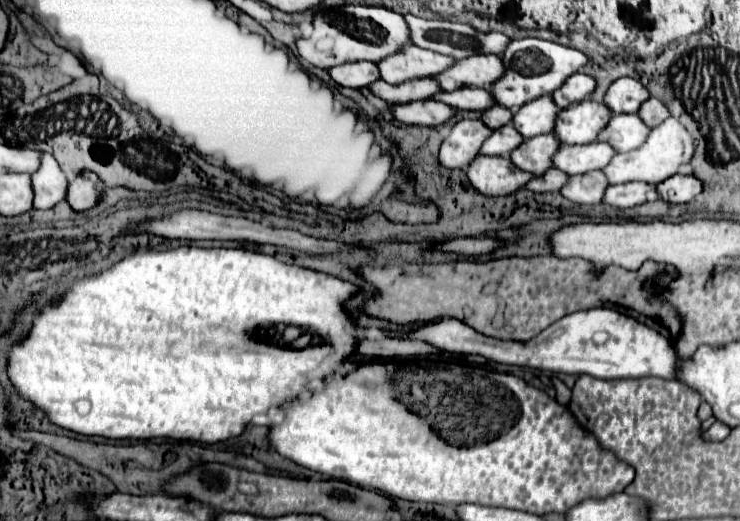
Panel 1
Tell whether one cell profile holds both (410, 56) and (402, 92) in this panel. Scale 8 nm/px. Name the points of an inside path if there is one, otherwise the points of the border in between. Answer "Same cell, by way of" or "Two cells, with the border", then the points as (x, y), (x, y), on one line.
Two cells, with the border (380, 78), (382, 78), (384, 82), (392, 83), (393, 85), (396, 85), (397, 83), (410, 82), (410, 80), (416, 78), (431, 78)

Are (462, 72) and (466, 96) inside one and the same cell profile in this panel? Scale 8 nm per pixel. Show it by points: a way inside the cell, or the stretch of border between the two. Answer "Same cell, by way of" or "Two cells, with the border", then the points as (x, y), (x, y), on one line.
Two cells, with the border (441, 89), (443, 91), (454, 91), (458, 90), (459, 87), (487, 88)

